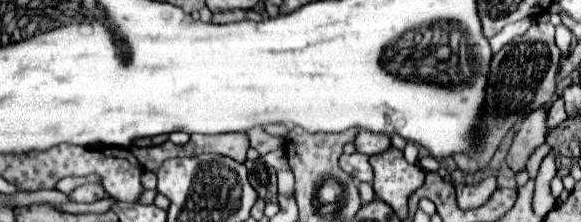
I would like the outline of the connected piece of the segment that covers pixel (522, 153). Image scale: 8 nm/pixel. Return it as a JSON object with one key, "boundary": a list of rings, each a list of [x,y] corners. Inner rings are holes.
{"boundary":[[[543,104],[543,106],[535,108],[535,112],[531,112],[523,120],[519,132],[515,134],[515,140],[513,140],[509,156],[507,156],[507,164],[515,172],[521,172],[525,168],[529,156],[533,154],[533,150],[545,142],[545,134],[547,134],[545,118],[547,118],[547,106]]]}

